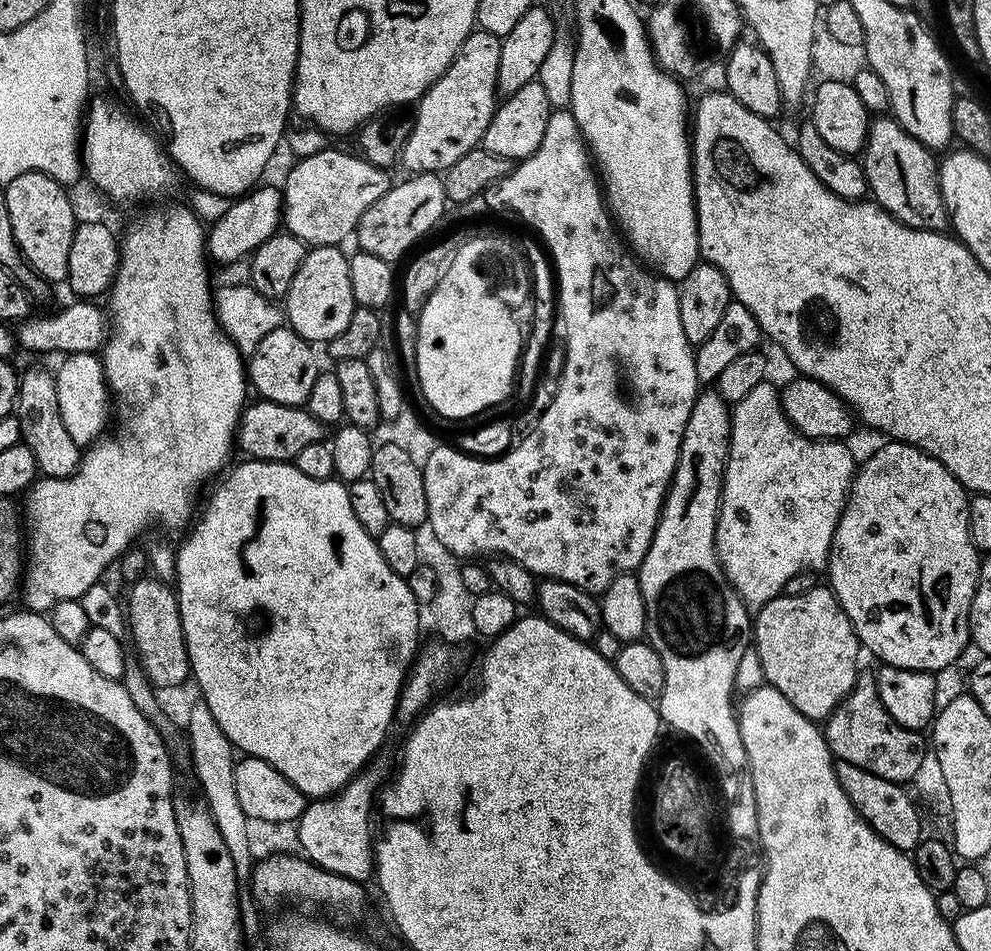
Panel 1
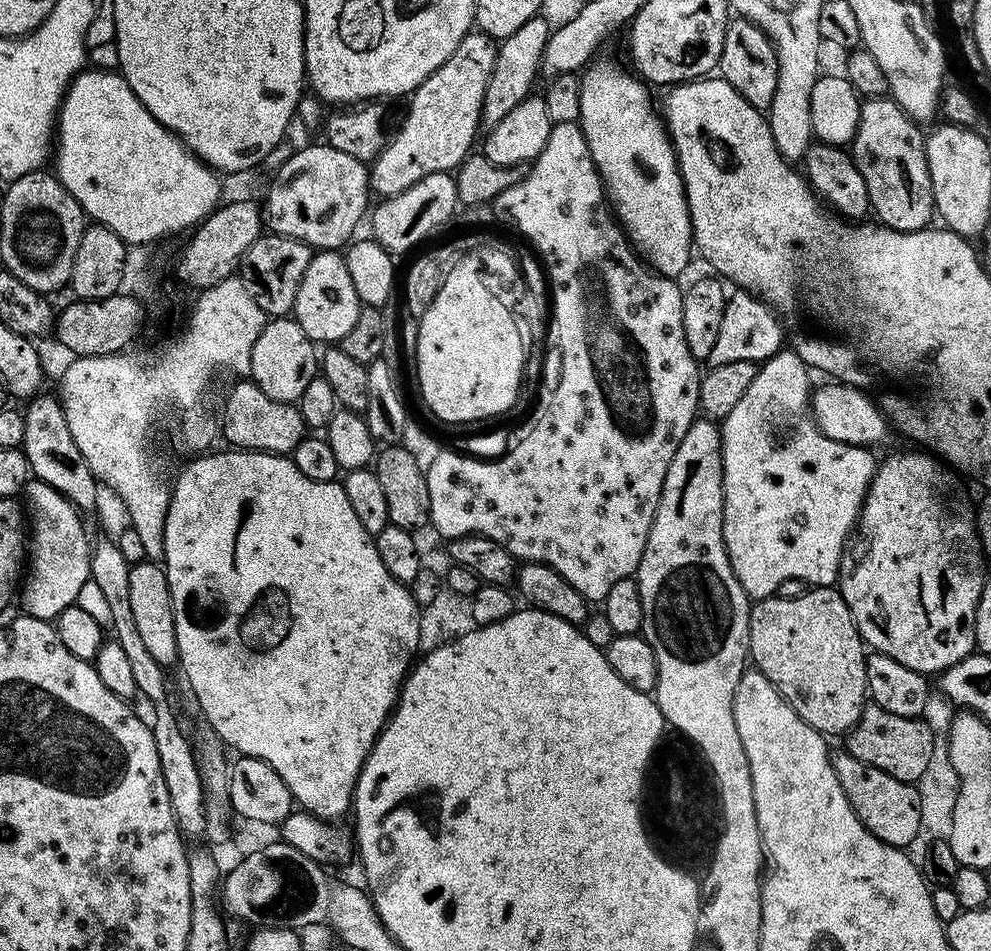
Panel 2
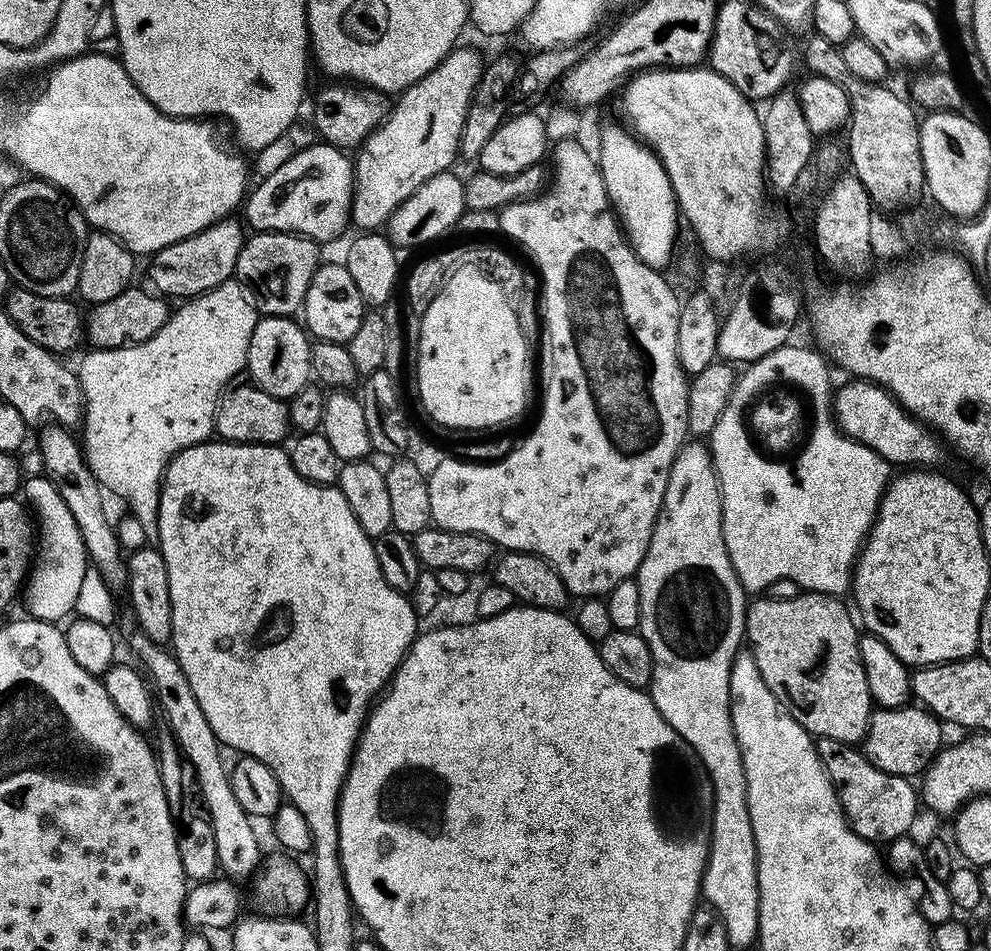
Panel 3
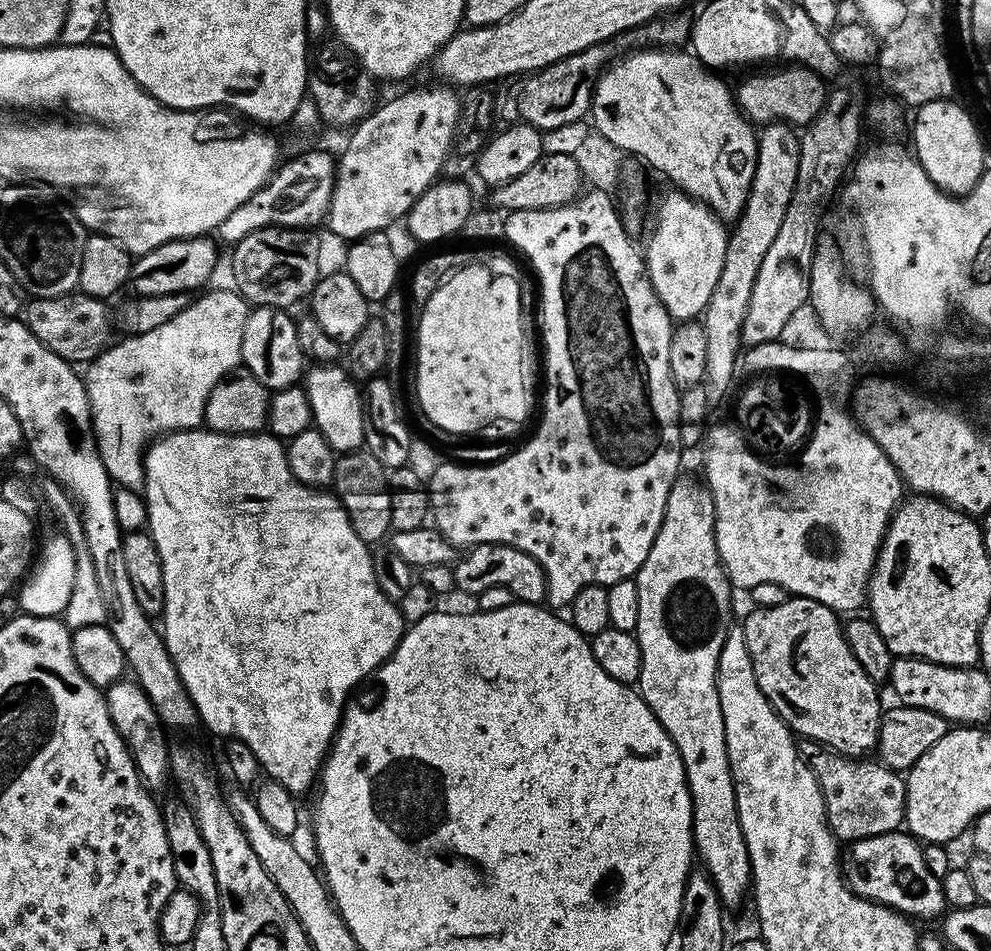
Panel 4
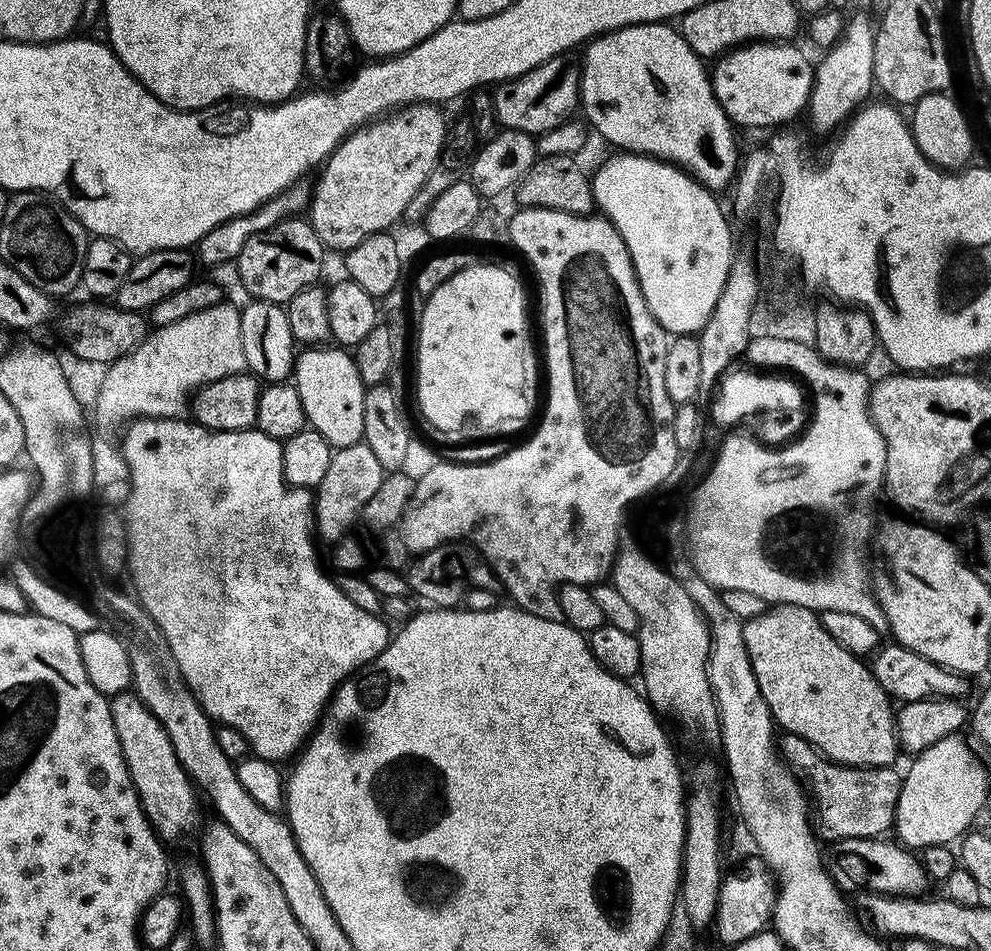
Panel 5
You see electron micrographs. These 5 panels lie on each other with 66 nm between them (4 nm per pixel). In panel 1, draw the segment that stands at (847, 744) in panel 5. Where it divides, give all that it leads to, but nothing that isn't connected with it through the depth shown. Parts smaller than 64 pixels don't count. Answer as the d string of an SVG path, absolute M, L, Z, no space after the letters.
M817 586L806 590L806 594L775 596L770 602L759 605L757 612L760 613L754 616L754 648L762 657L765 673L770 674L771 683L806 719L827 721L845 696L850 694L858 679L856 659L862 653L862 645L846 610L842 610L831 588Z

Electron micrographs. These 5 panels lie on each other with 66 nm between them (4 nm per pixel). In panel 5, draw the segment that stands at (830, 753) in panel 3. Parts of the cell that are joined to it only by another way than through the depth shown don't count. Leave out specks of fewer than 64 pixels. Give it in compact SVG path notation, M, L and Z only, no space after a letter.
M785 735L784 752L800 764L808 779L810 800L814 805L814 828L824 842L846 838L880 838L893 827L900 793L901 773L895 767L850 768L846 764L834 764L817 754L802 738Z

